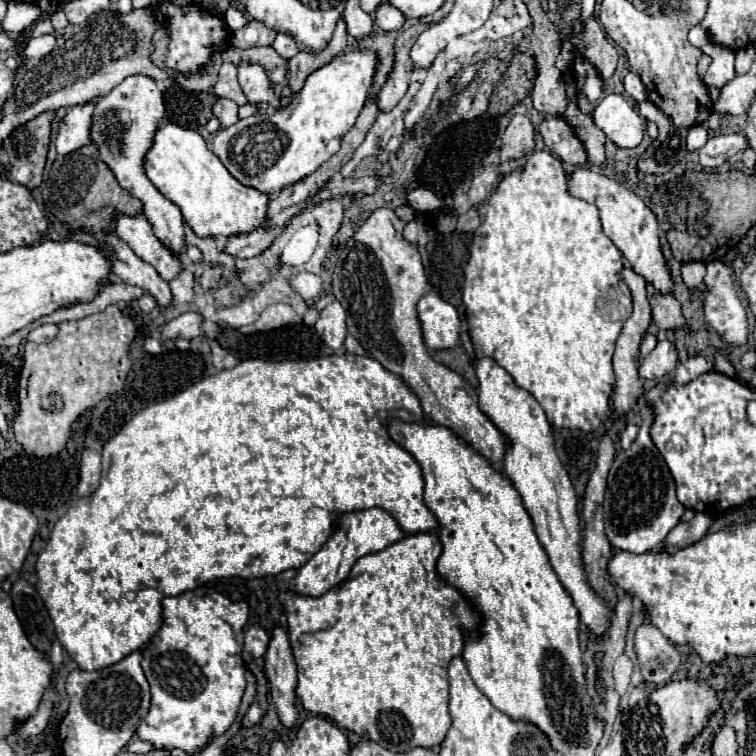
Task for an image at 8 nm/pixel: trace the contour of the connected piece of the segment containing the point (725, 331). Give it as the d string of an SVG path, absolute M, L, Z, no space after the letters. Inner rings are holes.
M708 262L706 264L706 276L704 276L704 286L706 286L706 298L704 298L704 316L706 322L726 340L730 346L744 346L748 342L750 330L748 330L748 316L746 310L734 290L732 282L732 270L722 264L722 262Z

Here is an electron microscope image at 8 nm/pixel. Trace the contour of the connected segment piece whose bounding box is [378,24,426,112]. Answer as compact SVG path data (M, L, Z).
M416 24L410 30L406 30L398 42L396 42L396 64L394 70L386 82L386 86L382 88L380 96L378 96L378 108L380 112L390 112L406 94L408 86L410 86L410 76L412 76L412 60L410 60L410 48L414 46L414 42L418 40L420 32L426 26Z

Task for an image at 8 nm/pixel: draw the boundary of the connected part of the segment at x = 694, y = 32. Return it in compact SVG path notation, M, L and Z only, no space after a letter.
M694 26L688 34L688 40L690 44L694 44L696 48L702 48L706 44L710 44L710 38L708 38L708 32L702 28L702 26Z

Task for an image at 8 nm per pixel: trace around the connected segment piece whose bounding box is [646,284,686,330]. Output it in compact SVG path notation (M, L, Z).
M650 284L646 286L646 290L648 290L648 302L652 306L652 320L660 330L680 330L686 326L680 304L672 294L662 296Z

